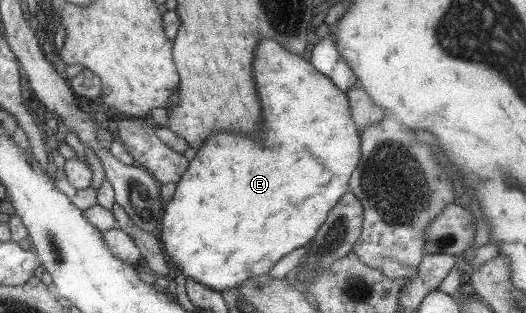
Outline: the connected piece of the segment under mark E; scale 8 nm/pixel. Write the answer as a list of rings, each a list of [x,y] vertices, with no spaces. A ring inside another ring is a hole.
[[[263,39],[255,45],[255,59],[253,59],[253,71],[255,71],[255,91],[259,95],[259,103],[263,103],[263,127],[259,137],[241,137],[229,132],[215,132],[196,151],[195,156],[188,162],[181,179],[176,183],[173,197],[163,204],[163,217],[160,221],[160,237],[163,254],[167,263],[173,269],[178,269],[187,277],[203,286],[221,293],[223,290],[234,291],[241,282],[249,278],[265,275],[271,271],[271,267],[287,253],[295,251],[297,247],[303,247],[307,241],[311,241],[318,233],[317,229],[326,221],[325,217],[330,213],[331,207],[349,191],[350,175],[361,161],[361,135],[357,125],[353,123],[349,115],[349,104],[346,95],[335,87],[335,84],[325,75],[311,67],[305,57],[297,57],[293,52],[288,52],[275,43],[273,39]]]

